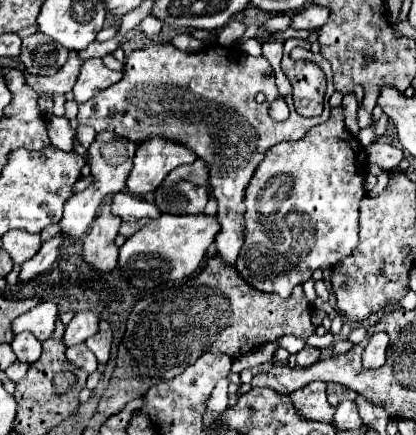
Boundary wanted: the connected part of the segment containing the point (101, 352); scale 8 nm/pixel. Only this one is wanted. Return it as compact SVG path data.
M102 321L100 331L94 337L86 339L86 345L98 357L100 363L106 363L110 359L110 345L112 345L112 329L110 329L110 325L106 321Z

